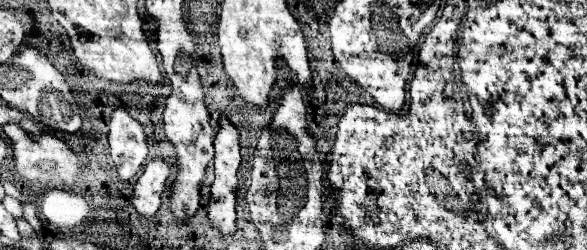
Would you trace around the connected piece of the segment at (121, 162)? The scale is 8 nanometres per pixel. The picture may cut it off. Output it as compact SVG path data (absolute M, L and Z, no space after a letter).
M116 108L110 120L108 144L110 156L116 164L120 182L128 184L140 172L142 162L148 158L146 134L139 122L134 120L126 108Z

